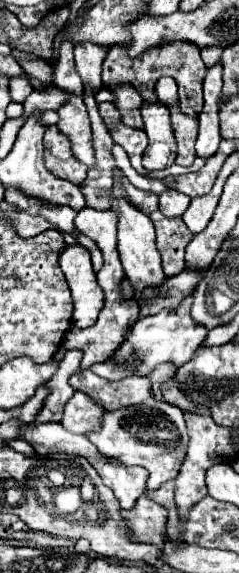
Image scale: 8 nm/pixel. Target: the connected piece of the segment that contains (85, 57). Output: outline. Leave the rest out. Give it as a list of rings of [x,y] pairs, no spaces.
[[[75,46],[75,66],[85,84],[85,94],[95,94],[101,88],[101,64],[107,56],[107,46]]]

